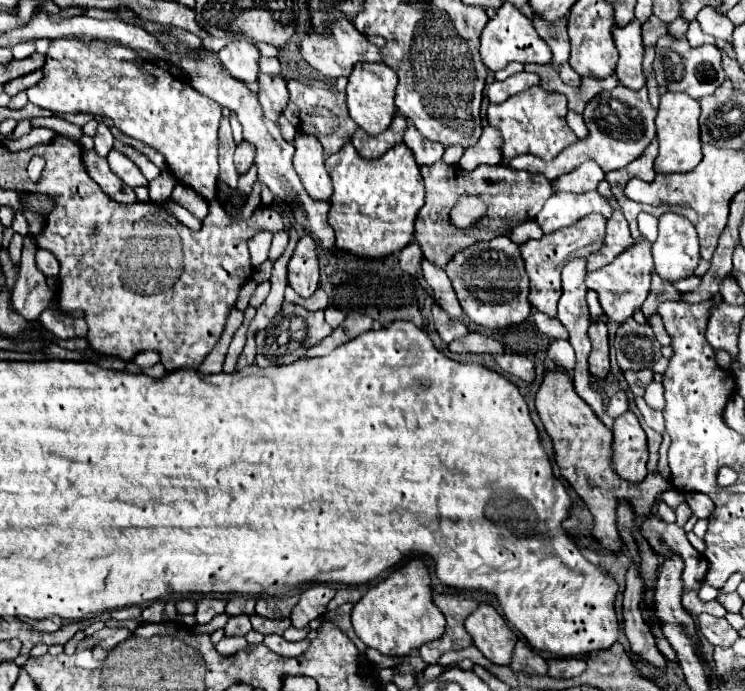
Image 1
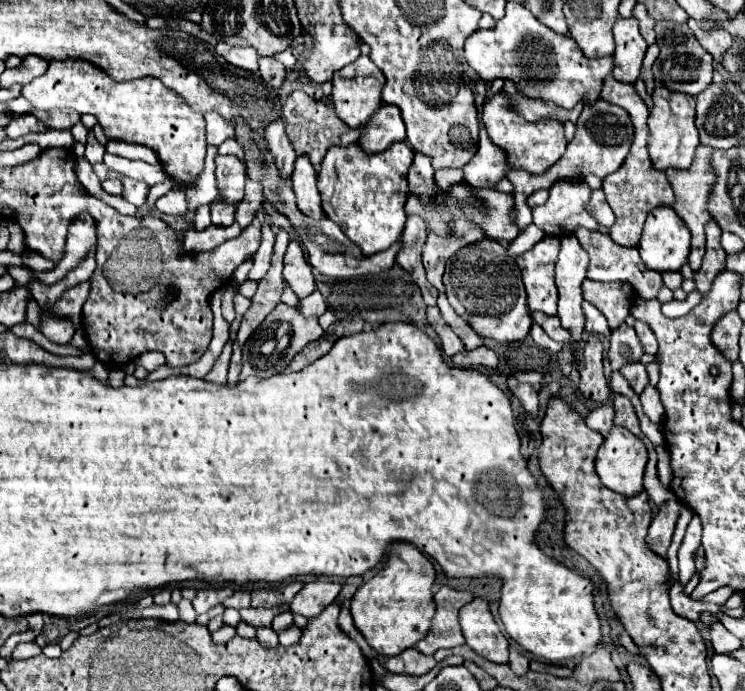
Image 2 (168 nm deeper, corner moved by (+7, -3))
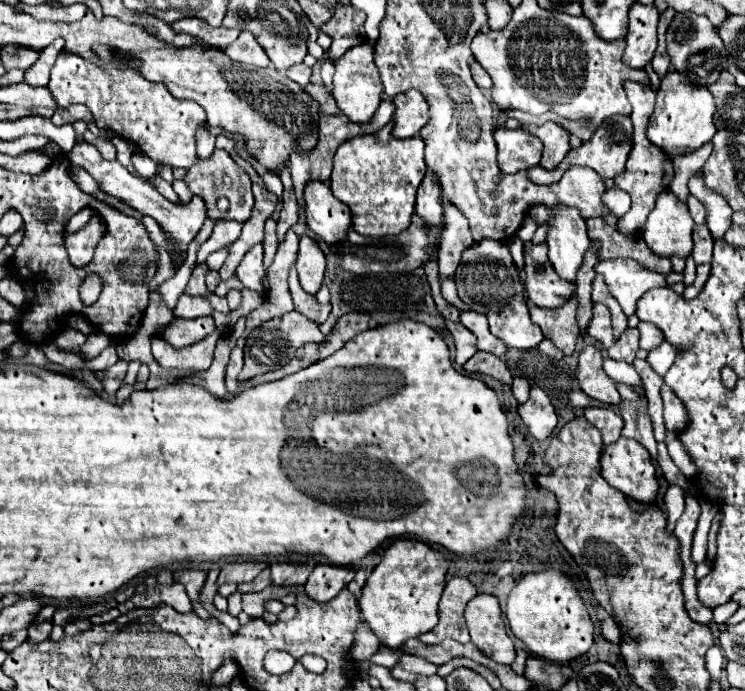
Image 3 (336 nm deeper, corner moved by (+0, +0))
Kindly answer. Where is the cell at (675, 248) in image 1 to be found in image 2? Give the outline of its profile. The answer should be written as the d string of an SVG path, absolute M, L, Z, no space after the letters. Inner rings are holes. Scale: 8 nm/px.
M657 207L649 213L637 245L643 263L659 273L679 271L689 257L691 235L671 207Z

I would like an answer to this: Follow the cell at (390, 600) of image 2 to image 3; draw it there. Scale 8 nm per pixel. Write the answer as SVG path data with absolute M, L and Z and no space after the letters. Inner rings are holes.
M397 538L390 544L358 598L364 620L384 646L398 650L408 638L418 638L438 624L438 600L446 584L448 568L443 554L421 541Z

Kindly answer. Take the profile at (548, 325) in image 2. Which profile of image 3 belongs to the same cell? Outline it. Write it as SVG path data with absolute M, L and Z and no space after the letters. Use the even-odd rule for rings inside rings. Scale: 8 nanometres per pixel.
M570 298L568 302L564 302L564 306L560 308L540 308L532 302L528 302L530 308L530 316L532 320L542 328L544 336L548 340L554 342L556 348L560 348L564 354L572 354L574 352L574 344L580 336L578 324L576 324L576 308L578 308L578 300Z

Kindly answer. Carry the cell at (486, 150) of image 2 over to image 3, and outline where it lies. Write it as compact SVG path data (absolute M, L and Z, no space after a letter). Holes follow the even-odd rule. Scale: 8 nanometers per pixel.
M524 128L520 130L496 130L498 166L504 174L516 174L536 166L542 158L542 142Z

